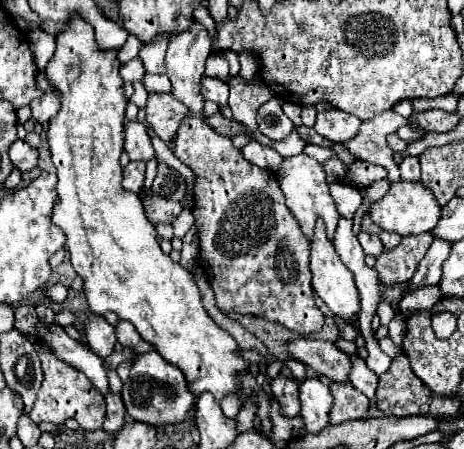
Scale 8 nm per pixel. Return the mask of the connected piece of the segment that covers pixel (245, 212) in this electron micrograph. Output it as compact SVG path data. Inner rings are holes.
M195 21L183 33L171 37L167 47L167 77L173 83L175 99L183 101L191 117L181 121L181 127L175 135L175 157L181 159L195 173L195 207L193 217L199 231L199 265L209 275L211 287L215 291L217 307L223 313L241 313L255 315L269 321L277 321L283 327L297 331L299 335L317 333L323 327L325 315L315 305L311 289L311 271L309 271L309 239L303 235L295 217L283 201L283 193L275 175L257 165L251 165L243 159L241 151L233 147L229 137L215 133L203 119L203 97L199 93L199 81L205 71L205 59L211 55L211 37L207 29Z

